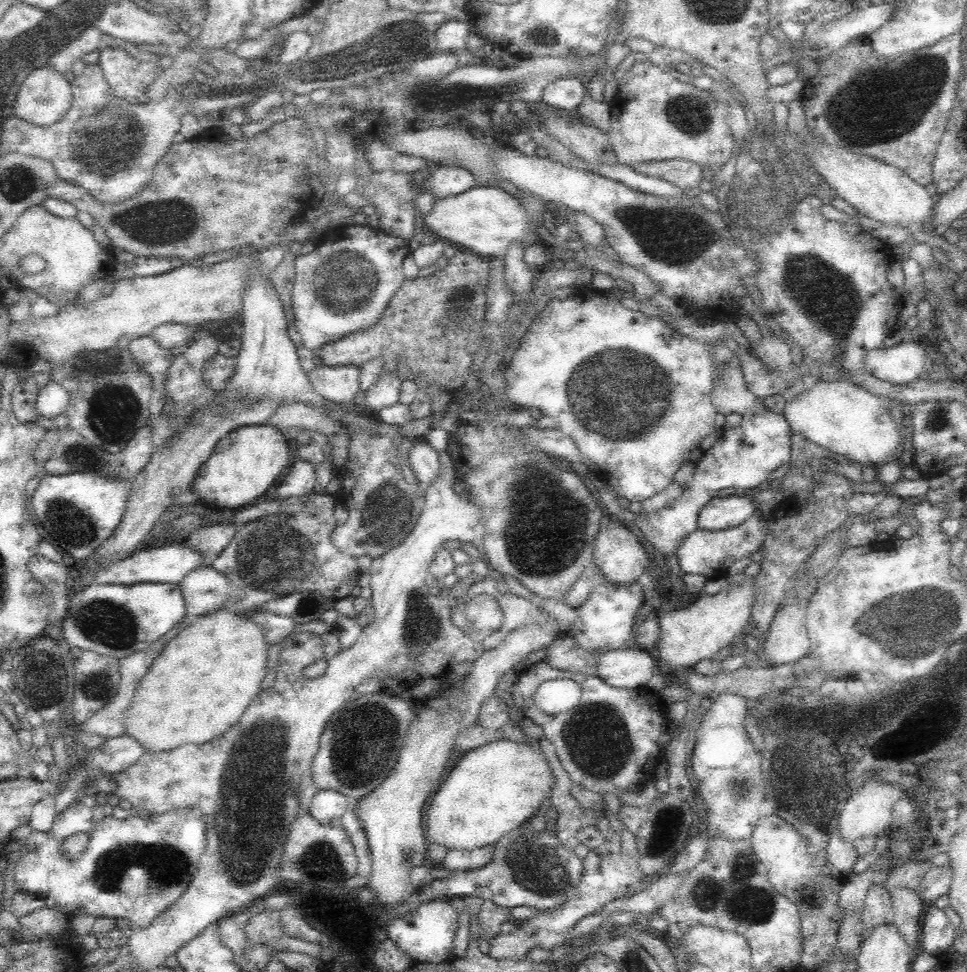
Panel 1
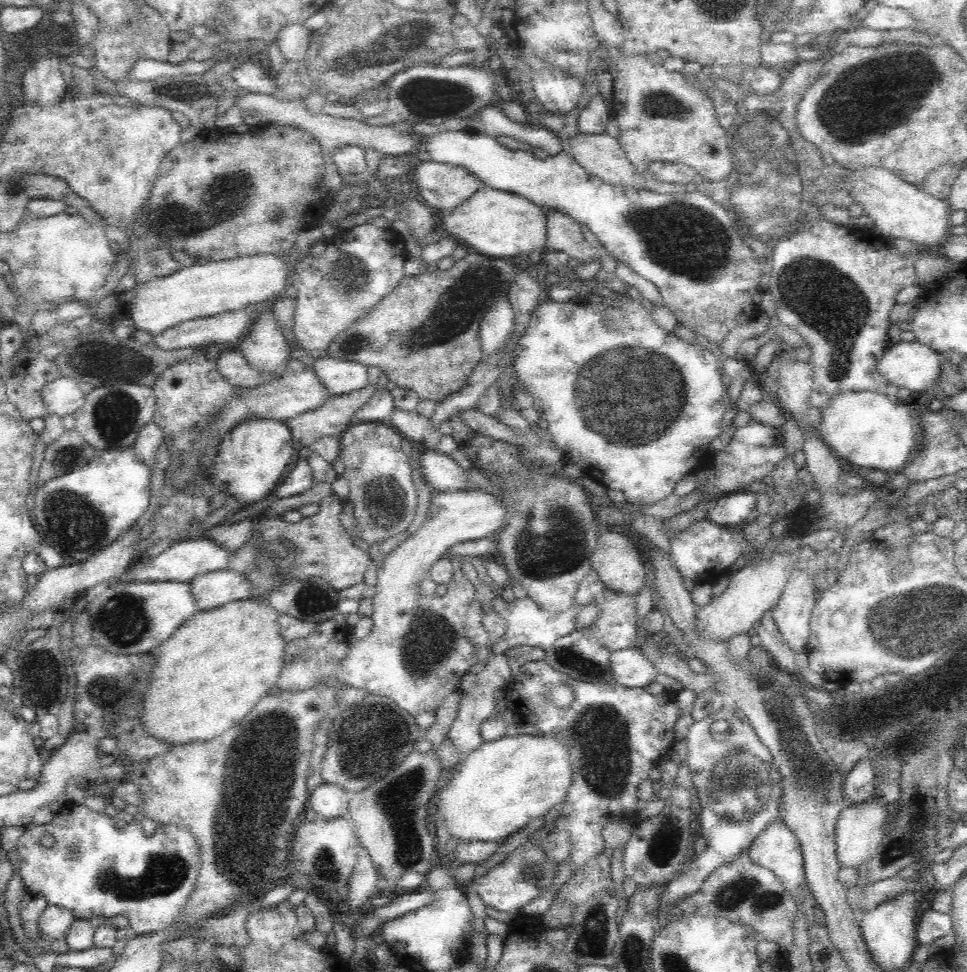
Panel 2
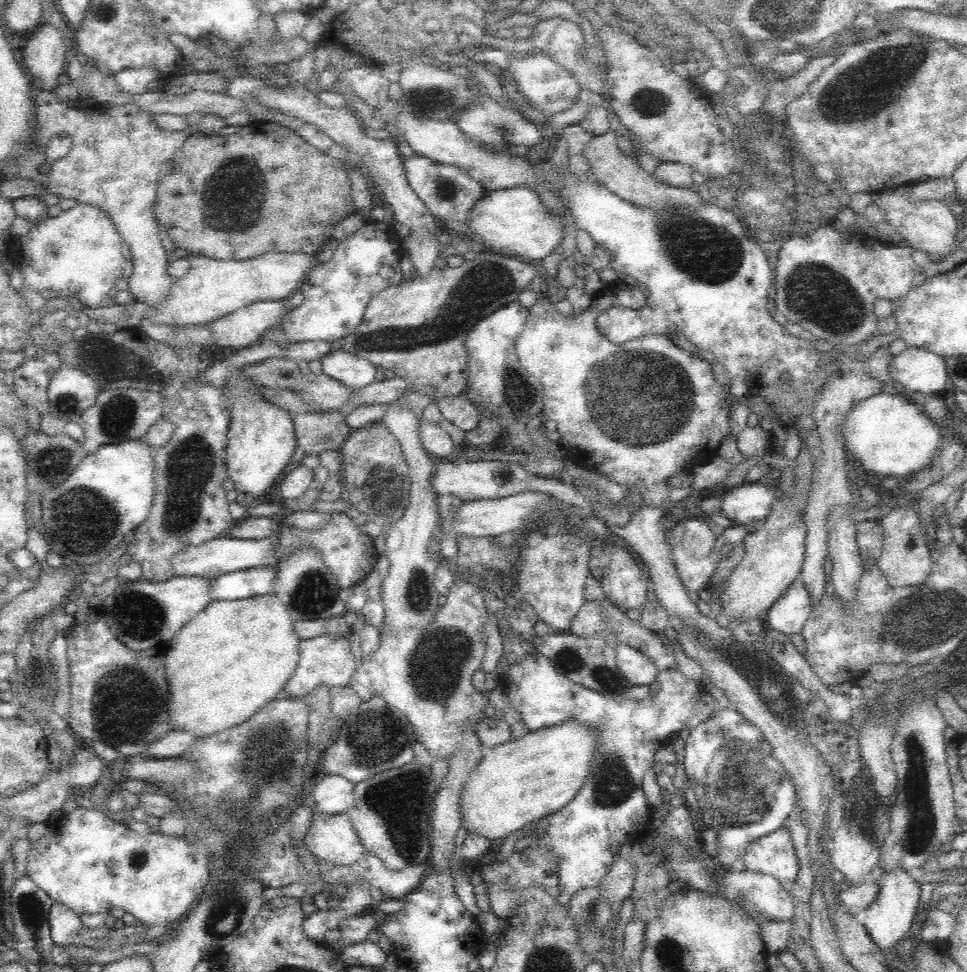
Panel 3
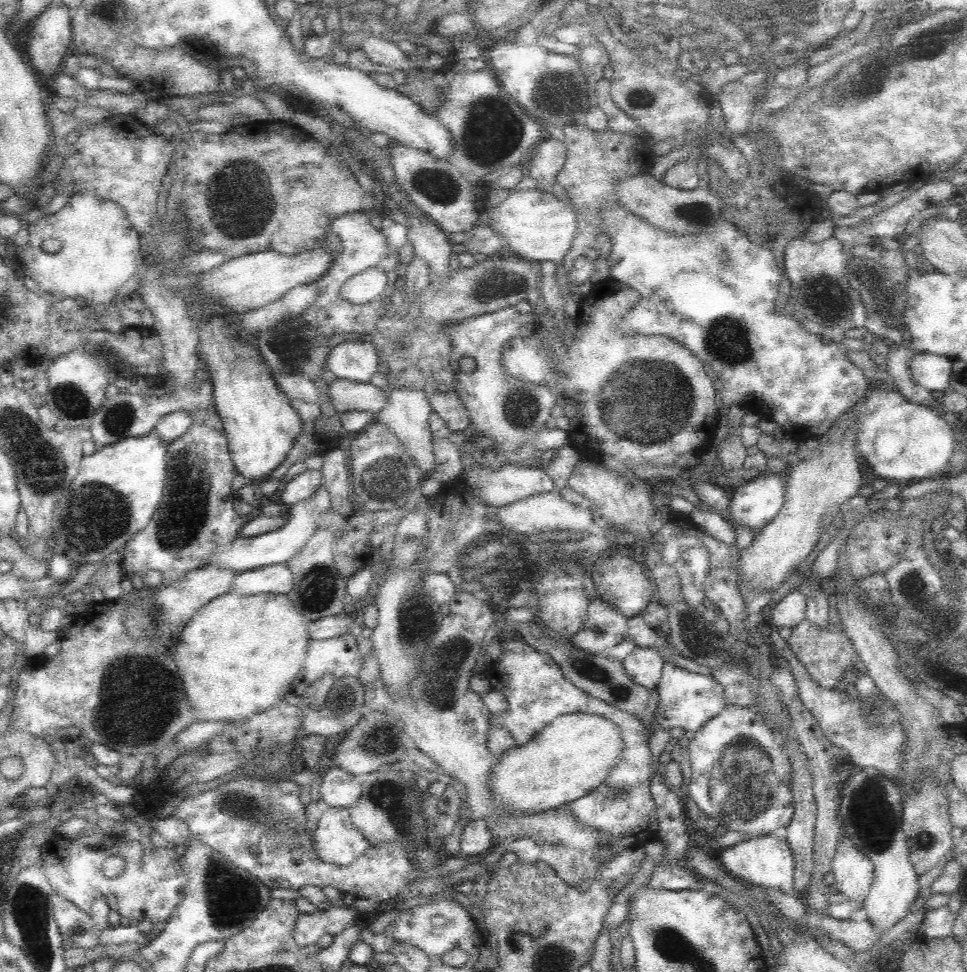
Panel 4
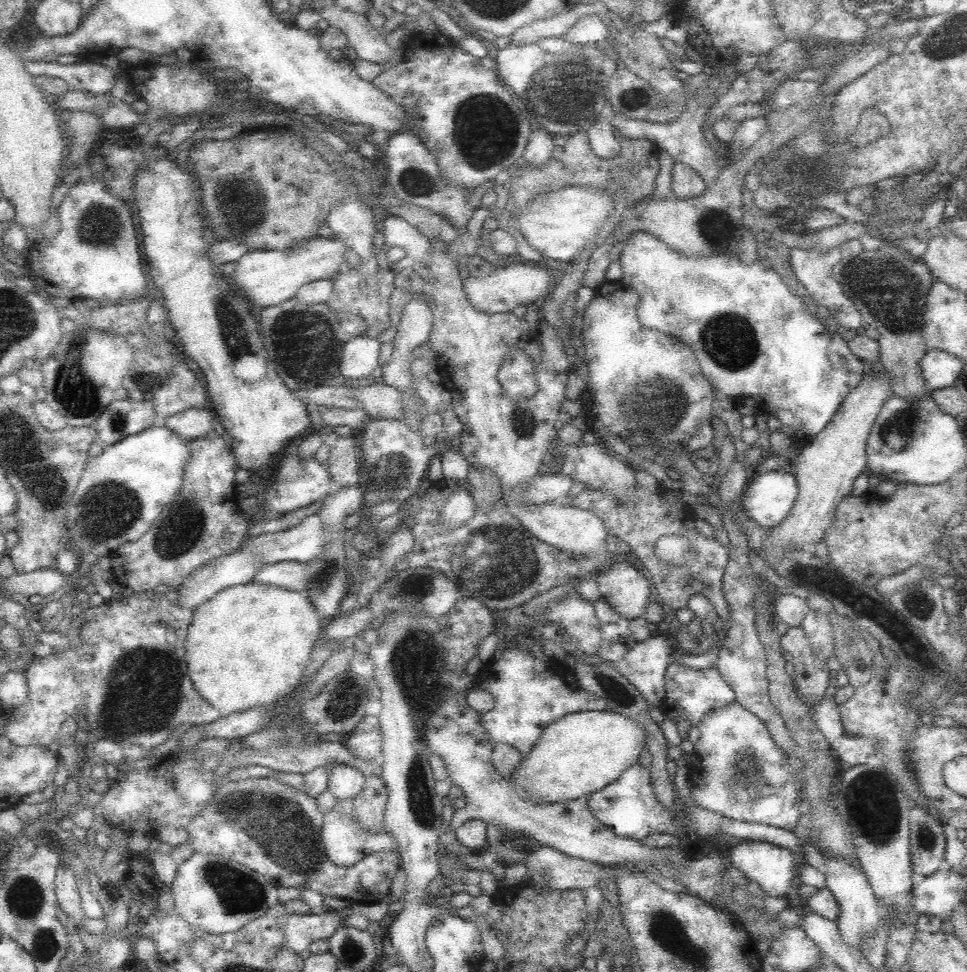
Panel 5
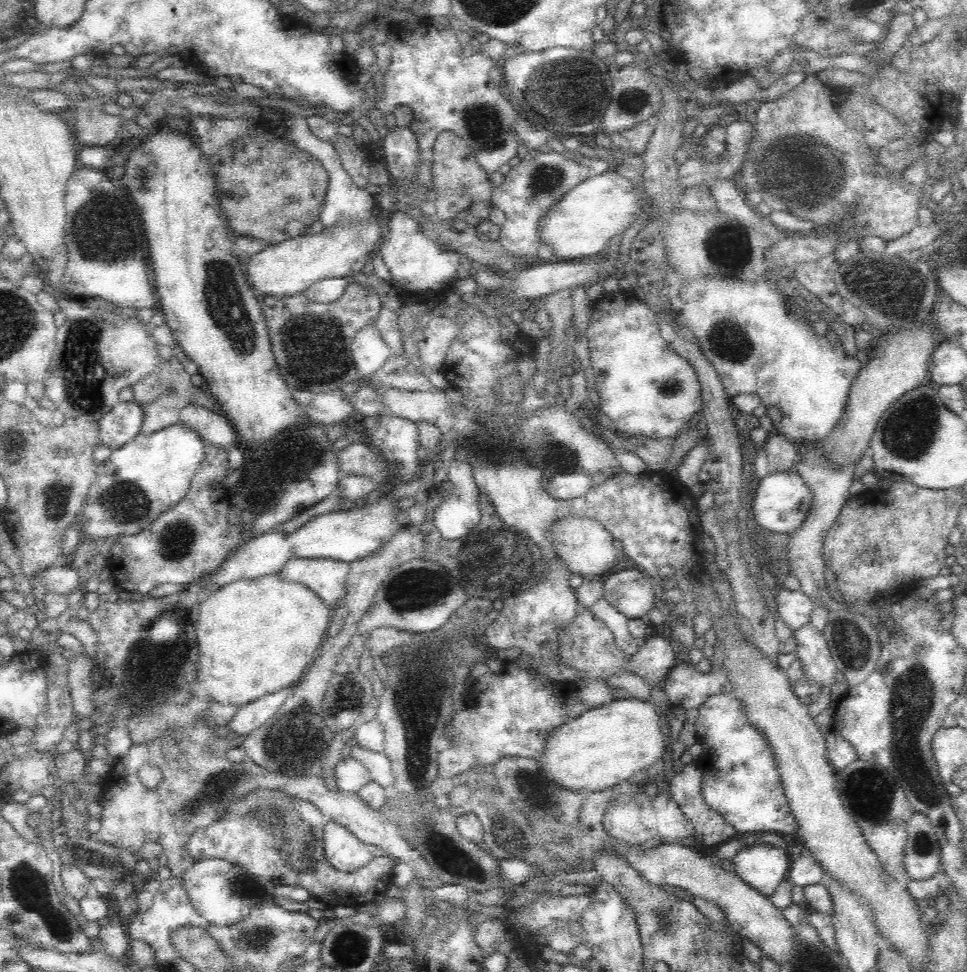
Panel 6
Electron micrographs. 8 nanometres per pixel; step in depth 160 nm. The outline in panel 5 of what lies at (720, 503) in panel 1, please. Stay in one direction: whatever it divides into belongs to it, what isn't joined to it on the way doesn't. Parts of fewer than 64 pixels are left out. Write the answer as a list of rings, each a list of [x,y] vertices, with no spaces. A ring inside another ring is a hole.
[[[770,471],[751,479],[740,501],[745,513],[758,526],[770,529],[790,514],[796,494],[794,474]]]

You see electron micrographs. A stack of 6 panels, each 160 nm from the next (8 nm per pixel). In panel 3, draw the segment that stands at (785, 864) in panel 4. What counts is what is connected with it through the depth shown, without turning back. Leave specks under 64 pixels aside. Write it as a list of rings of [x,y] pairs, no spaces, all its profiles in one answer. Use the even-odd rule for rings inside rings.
[[[785,822],[779,830],[760,838],[760,840],[748,846],[748,850],[743,856],[743,865],[746,870],[775,876],[782,888],[790,892],[799,871],[799,862],[788,825],[788,822]]]

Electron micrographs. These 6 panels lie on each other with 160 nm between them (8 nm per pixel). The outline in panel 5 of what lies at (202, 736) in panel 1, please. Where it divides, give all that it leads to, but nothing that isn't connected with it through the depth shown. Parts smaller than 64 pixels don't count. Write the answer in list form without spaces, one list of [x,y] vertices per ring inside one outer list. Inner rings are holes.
[[[251,581],[245,585],[233,586],[218,592],[210,600],[198,606],[193,610],[194,616],[188,632],[186,632],[186,662],[188,662],[188,676],[194,682],[194,688],[198,690],[198,695],[204,701],[214,706],[214,709],[220,711],[222,716],[230,713],[241,713],[244,710],[250,709],[269,709],[275,706],[281,699],[290,698],[299,690],[299,683],[302,680],[302,671],[306,668],[308,660],[310,660],[310,653],[314,648],[314,642],[320,637],[320,632],[323,630],[324,624],[316,609],[312,607],[310,599],[304,593],[294,592],[294,590],[282,590],[282,588],[274,585],[261,585]]]

